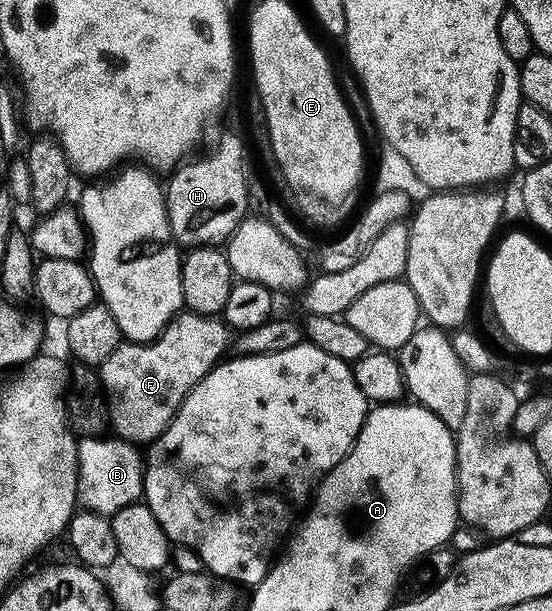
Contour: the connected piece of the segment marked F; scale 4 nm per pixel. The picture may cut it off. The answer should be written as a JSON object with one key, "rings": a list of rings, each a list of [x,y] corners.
{"rings":[[[189,310],[183,311],[169,326],[162,335],[151,344],[131,344],[123,342],[104,362],[100,369],[102,384],[106,387],[105,399],[109,405],[109,415],[112,421],[113,431],[121,439],[135,445],[153,445],[162,439],[170,428],[170,423],[178,416],[182,403],[190,397],[190,392],[199,382],[207,376],[213,368],[223,363],[226,352],[226,332],[228,328],[221,319],[210,316],[197,316]]]}

